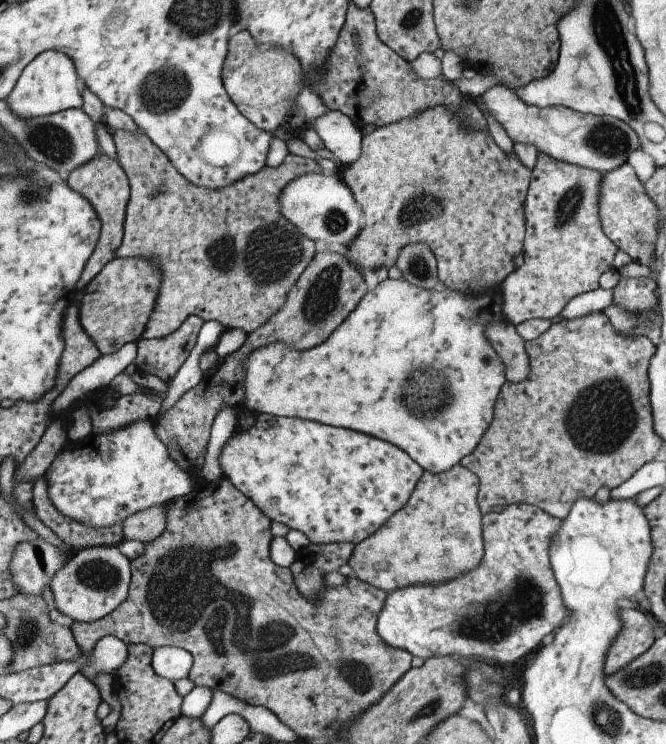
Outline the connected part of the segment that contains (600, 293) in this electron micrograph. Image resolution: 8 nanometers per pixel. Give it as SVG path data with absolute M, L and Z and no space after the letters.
M598 288L579 294L566 303L559 315L564 321L571 321L590 313L603 311L612 305L612 293L611 290Z

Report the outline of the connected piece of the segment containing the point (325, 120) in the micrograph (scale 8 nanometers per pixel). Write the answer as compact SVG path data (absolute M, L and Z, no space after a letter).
M328 111L315 120L314 130L324 142L325 148L344 166L350 166L361 156L363 134L343 112Z

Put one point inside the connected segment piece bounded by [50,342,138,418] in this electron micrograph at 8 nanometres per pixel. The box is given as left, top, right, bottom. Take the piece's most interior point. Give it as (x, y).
(97, 376)

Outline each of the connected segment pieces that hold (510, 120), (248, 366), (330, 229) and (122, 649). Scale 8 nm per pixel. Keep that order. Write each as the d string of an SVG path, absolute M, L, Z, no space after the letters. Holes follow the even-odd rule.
M502 84L491 86L476 99L476 102L480 101L489 115L502 125L514 144L522 142L535 145L538 153L563 163L594 169L600 174L623 165L630 153L641 148L634 129L610 115L589 115L568 107L538 108L526 104L512 89Z
M401 278L399 280L386 279L383 282L379 283L372 292L366 293L362 300L358 303L358 306L346 317L346 320L332 334L328 337L328 340L325 340L322 344L315 346L314 348L305 350L305 351L295 351L294 349L288 348L284 343L274 343L271 345L266 345L265 347L260 347L252 351L247 360L243 361L243 367L245 368L245 379L244 379L244 390L245 390L245 406L247 411L252 411L254 414L257 413L266 413L267 415L272 415L275 417L300 417L303 419L310 419L322 424L332 425L335 427L347 428L356 432L361 432L382 440L386 442L392 443L396 445L398 448L401 448L406 452L406 454L410 455L412 460L415 460L424 471L430 471L431 473L441 473L450 470L454 465L457 465L466 455L469 455L480 442L482 435L487 431L487 428L490 426L491 420L493 419L493 412L495 407L496 399L500 394L500 389L502 385L506 382L507 378L505 377L505 366L501 361L501 358L498 356L498 353L491 348L489 344L489 340L485 337L485 326L488 323L493 323L494 321L502 321L504 320L504 316L501 313L501 290L500 287L487 289L484 293L479 293L478 295L473 295L470 297L469 295L463 295L461 292L453 291L452 289L445 288L443 291L430 291L426 289L421 289L419 286L408 282L406 279ZM416 370L434 370L438 376L442 376L442 380L438 380L438 378L434 378L434 374L422 374L422 372L416 372Z
M308 173L293 178L281 190L279 204L282 216L313 241L342 244L348 248L366 224L362 207L345 180L336 173Z
M112 635L103 636L89 656L81 661L81 670L90 680L97 679L102 671L114 674L126 660L127 654L125 642Z

